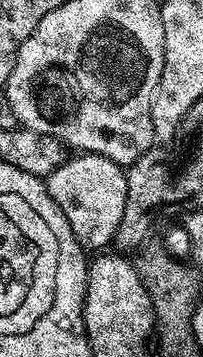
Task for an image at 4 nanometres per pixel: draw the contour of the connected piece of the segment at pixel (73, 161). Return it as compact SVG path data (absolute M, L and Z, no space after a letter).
M82 152L73 156L49 174L49 194L63 211L79 244L89 251L101 251L106 248L104 245L113 245L113 236L119 231L119 219L123 219L123 207L127 207L127 173L122 166L98 154Z

